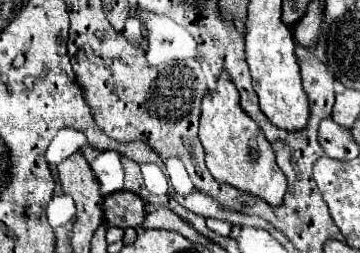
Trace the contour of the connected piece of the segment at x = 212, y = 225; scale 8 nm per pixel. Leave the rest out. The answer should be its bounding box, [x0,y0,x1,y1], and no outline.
[206,218,232,236]

